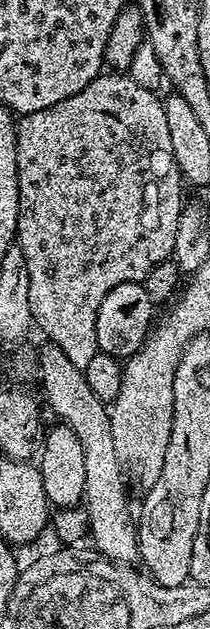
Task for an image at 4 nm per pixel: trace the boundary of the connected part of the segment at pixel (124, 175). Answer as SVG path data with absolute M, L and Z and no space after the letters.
M109 72L91 77L87 86L76 96L68 96L68 100L60 100L60 104L52 104L52 108L44 108L40 112L32 112L17 119L19 170L19 220L16 233L16 245L24 252L28 264L29 307L33 325L46 333L45 341L49 345L60 348L76 368L85 371L86 365L100 351L96 344L96 312L100 312L100 300L116 288L116 284L125 282L145 283L148 272L156 268L156 264L167 261L173 255L176 244L177 222L182 216L184 199L182 189L184 183L182 173L178 171L176 156L172 156L172 140L168 136L168 116L164 116L163 99L148 88L140 88L136 80L122 72Z

